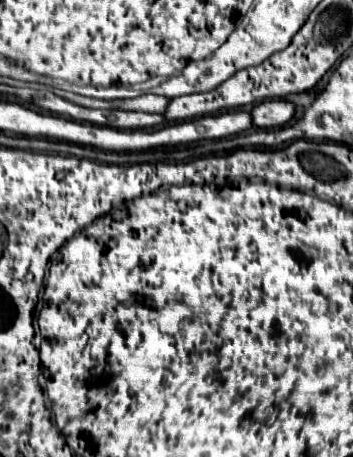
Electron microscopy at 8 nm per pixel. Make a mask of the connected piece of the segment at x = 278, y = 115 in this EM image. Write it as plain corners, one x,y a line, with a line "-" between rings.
285,99
263,101
263,103
255,105
253,111
251,111
253,125
255,127
261,127
261,129
281,127
281,125
289,123
293,115
295,115
295,103
285,101

